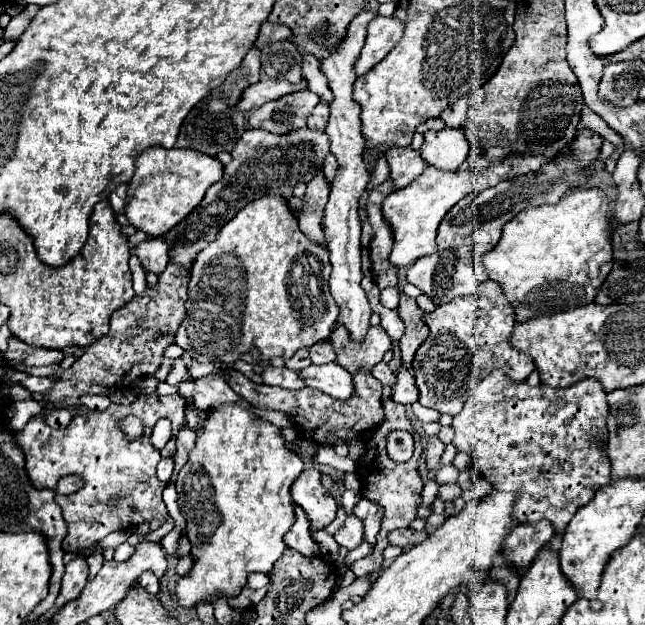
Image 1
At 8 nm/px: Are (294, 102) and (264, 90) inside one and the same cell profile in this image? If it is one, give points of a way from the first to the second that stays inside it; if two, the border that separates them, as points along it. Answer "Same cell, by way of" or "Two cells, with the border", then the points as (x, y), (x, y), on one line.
Two cells, with the border (247, 113), (250, 113), (257, 107), (261, 107), (267, 101), (272, 101), (283, 95), (308, 88)

